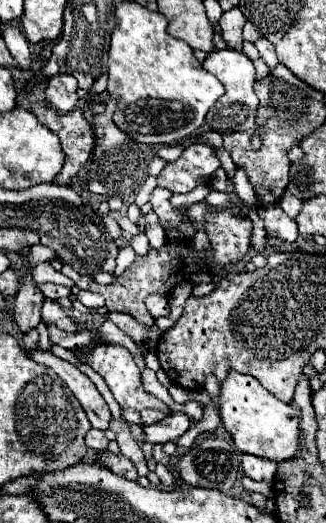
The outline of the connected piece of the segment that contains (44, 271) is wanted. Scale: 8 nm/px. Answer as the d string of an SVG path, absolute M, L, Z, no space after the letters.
M41 264L41 266L35 266L33 268L33 280L37 282L37 284L45 284L45 282L53 282L53 284L63 284L63 286L73 286L73 282L67 278L67 276L63 276L61 272L57 272L57 270L53 270L53 266L51 264Z

